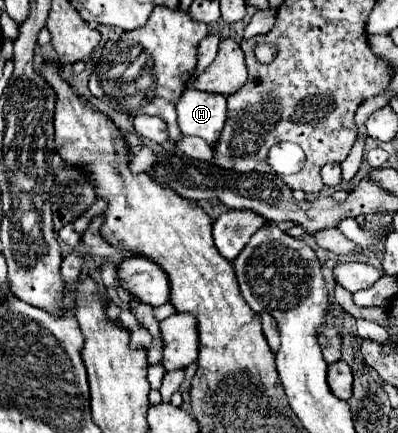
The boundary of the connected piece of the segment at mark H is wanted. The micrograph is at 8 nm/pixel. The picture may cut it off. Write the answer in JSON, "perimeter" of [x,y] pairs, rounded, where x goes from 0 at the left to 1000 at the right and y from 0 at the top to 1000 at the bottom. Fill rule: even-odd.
{"perimeter":[[[472,201],[447,233],[447,289],[462,312],[497,312],[538,335],[568,279],[568,224]]]}

